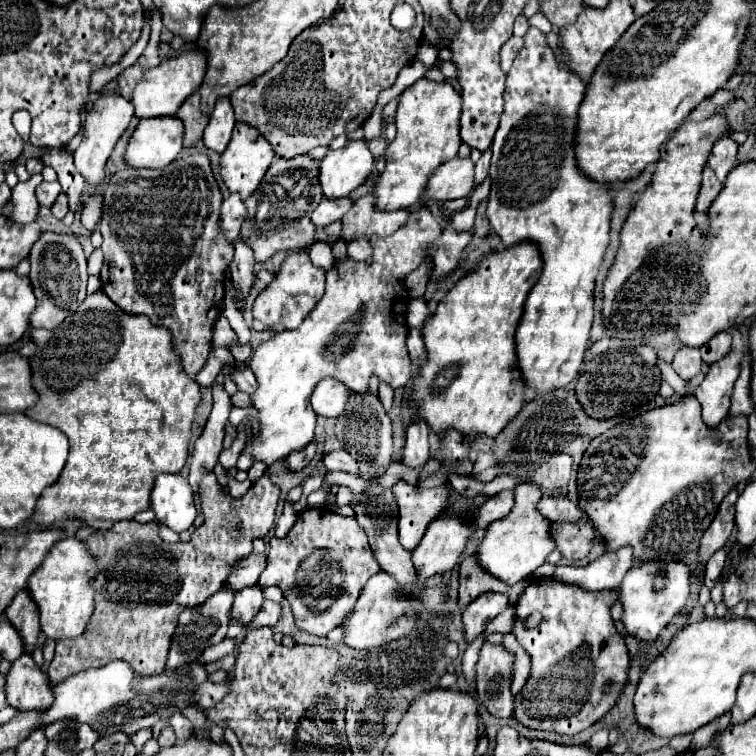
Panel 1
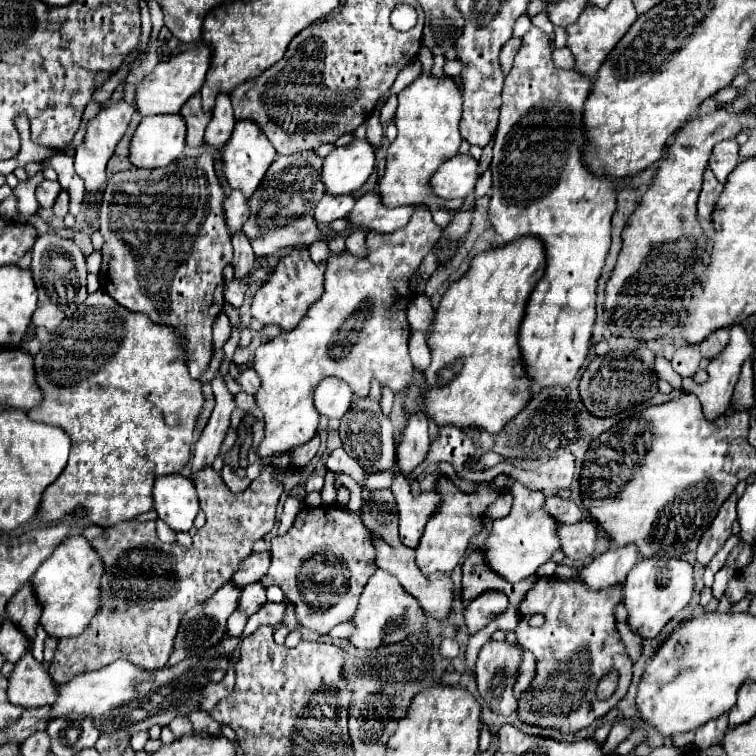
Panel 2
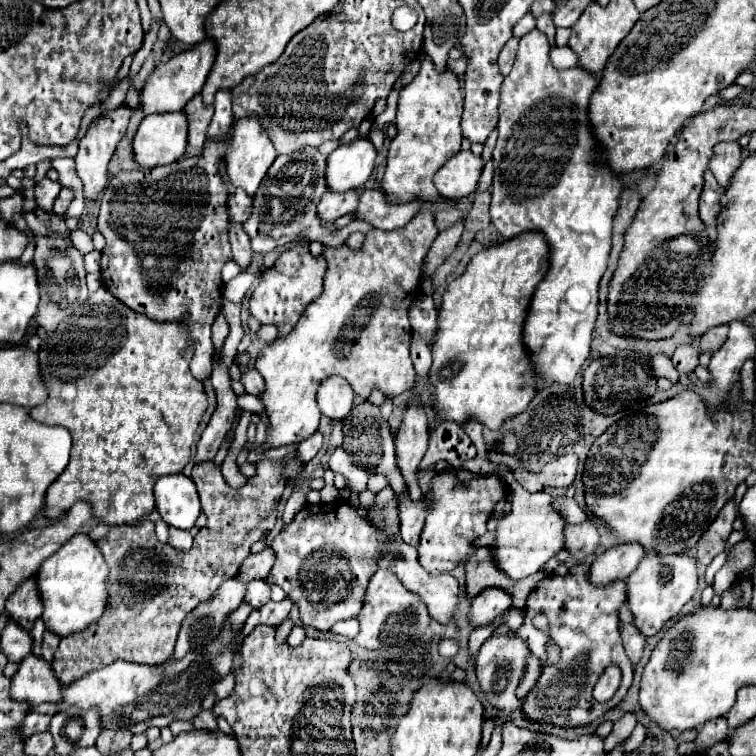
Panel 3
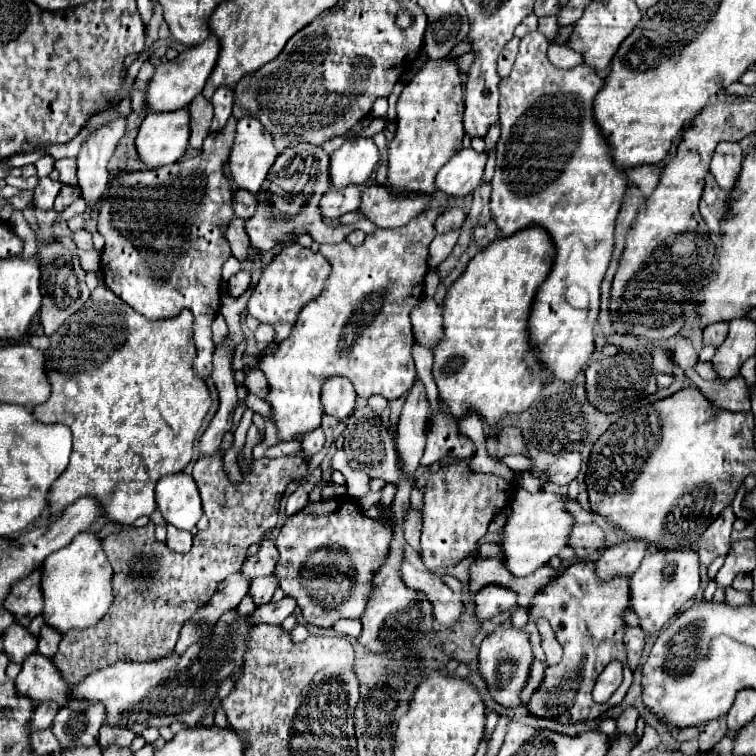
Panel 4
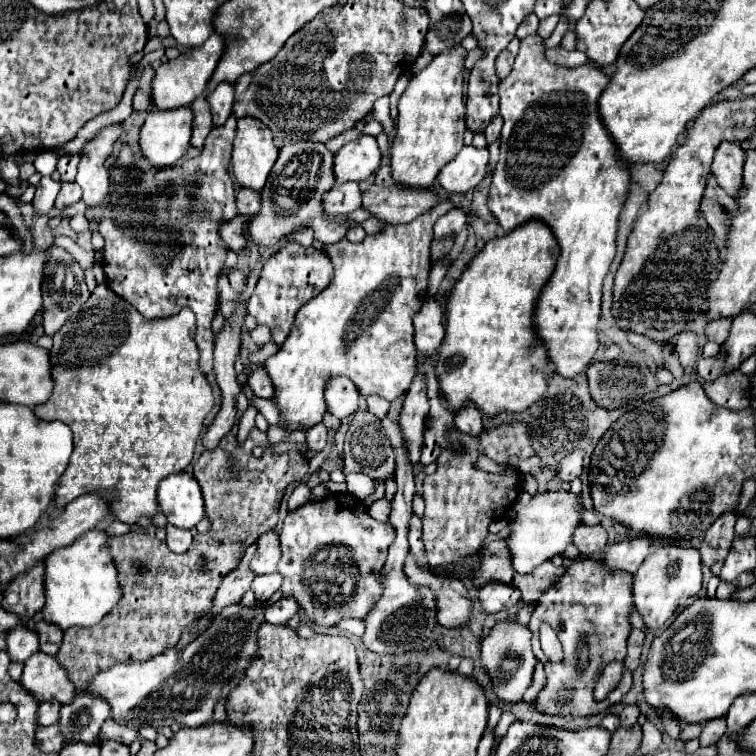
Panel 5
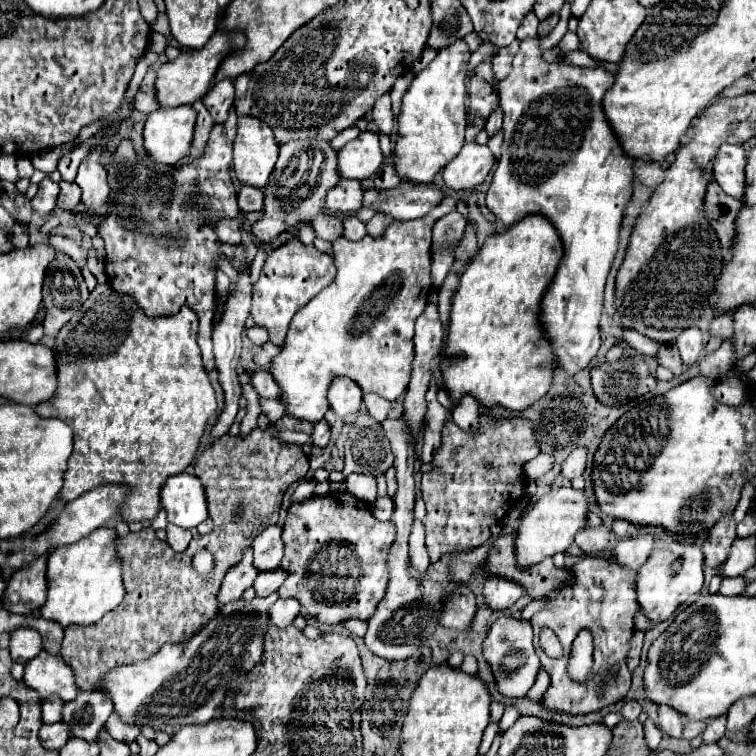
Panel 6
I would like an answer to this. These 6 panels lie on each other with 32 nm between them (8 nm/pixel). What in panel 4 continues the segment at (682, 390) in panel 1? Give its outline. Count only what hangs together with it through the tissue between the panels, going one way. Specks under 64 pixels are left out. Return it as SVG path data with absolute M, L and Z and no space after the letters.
M652 348L650 354L652 354L652 360L654 360L654 372L668 372L668 374L672 374L670 362L668 362L668 356L664 354L664 350Z

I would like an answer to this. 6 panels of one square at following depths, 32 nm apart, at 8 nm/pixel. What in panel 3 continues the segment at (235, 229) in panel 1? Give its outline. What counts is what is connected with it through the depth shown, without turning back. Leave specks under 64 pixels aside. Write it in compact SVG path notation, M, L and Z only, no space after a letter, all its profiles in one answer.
M236 188L228 198L228 208L230 208L232 222L246 222L252 214L252 196L248 196L244 190Z

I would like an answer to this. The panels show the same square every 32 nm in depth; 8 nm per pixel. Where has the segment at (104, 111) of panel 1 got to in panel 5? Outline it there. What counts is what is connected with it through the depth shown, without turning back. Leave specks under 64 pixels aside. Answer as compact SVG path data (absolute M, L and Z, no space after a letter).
M112 124L100 130L88 144L84 144L84 156L78 164L76 184L82 188L82 200L86 206L102 206L108 200L108 168L104 166L106 156L112 152L114 140L120 136L122 126Z

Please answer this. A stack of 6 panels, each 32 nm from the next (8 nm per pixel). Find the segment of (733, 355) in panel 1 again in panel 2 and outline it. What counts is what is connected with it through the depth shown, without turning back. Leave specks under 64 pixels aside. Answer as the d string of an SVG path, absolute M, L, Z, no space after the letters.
M732 324L732 328L730 328L730 342L726 344L726 348L718 354L718 356L714 356L712 360L710 360L710 364L708 364L708 380L704 382L704 384L700 384L700 386L696 386L696 384L684 384L684 388L686 390L690 390L690 392L694 392L696 396L698 396L698 400L702 402L702 406L704 406L704 416L708 418L708 420L714 420L716 416L720 416L720 414L724 414L728 408L730 408L730 400L732 400L732 392L734 392L734 386L736 386L736 382L738 382L738 376L740 376L740 368L742 368L742 364L744 364L744 360L746 358L752 358L754 356L754 344L752 344L752 334L750 332L746 332L746 328L742 326L742 324Z

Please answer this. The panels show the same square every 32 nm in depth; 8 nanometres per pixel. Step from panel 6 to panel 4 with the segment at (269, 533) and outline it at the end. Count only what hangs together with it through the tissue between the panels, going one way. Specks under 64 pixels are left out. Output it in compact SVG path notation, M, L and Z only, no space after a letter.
M264 536L264 540L260 540L260 550L256 552L256 556L252 556L246 564L244 564L244 572L250 578L256 576L266 576L272 574L276 570L276 560L278 560L278 552L276 552L276 544L274 538Z

